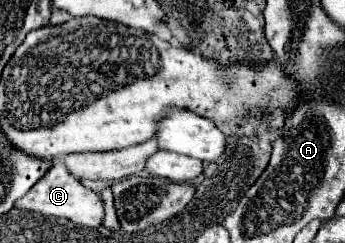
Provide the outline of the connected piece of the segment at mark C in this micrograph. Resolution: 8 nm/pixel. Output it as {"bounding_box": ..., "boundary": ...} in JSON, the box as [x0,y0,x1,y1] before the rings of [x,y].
{"bounding_box":[17,161,105,227],"boundary":[[[55,161],[55,165],[45,173],[45,177],[41,177],[33,189],[29,193],[25,193],[17,203],[17,209],[27,209],[27,211],[37,211],[41,215],[47,217],[65,217],[77,225],[83,227],[99,227],[105,219],[105,205],[103,199],[93,193],[91,189],[83,187],[71,173],[69,169],[65,169],[63,161]]]}

